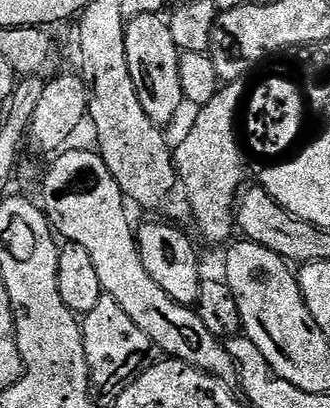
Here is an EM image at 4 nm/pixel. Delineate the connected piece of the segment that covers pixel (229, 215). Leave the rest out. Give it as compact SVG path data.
M239 81L220 86L213 101L199 108L199 116L189 137L173 151L175 174L181 180L181 191L187 200L190 218L195 218L200 233L211 243L226 244L232 238L231 231L236 230L237 200L245 187L245 160L237 134L237 116L243 103L243 88L244 84Z

